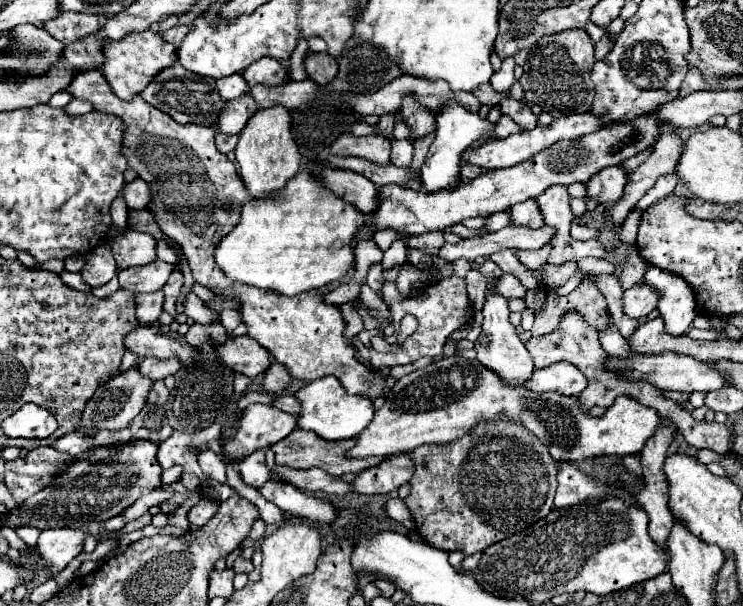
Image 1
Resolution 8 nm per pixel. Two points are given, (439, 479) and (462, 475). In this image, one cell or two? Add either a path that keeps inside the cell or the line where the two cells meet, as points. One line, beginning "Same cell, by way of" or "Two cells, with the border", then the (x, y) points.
Same cell, by way of (450, 473)

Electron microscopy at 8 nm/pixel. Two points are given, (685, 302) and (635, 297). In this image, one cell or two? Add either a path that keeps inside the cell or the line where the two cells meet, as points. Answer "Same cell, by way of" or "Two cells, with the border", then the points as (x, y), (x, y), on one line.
Two cells, with the border (641, 285), (650, 286), (651, 289), (655, 290), (655, 293), (658, 293), (659, 298), (657, 301), (657, 308)

